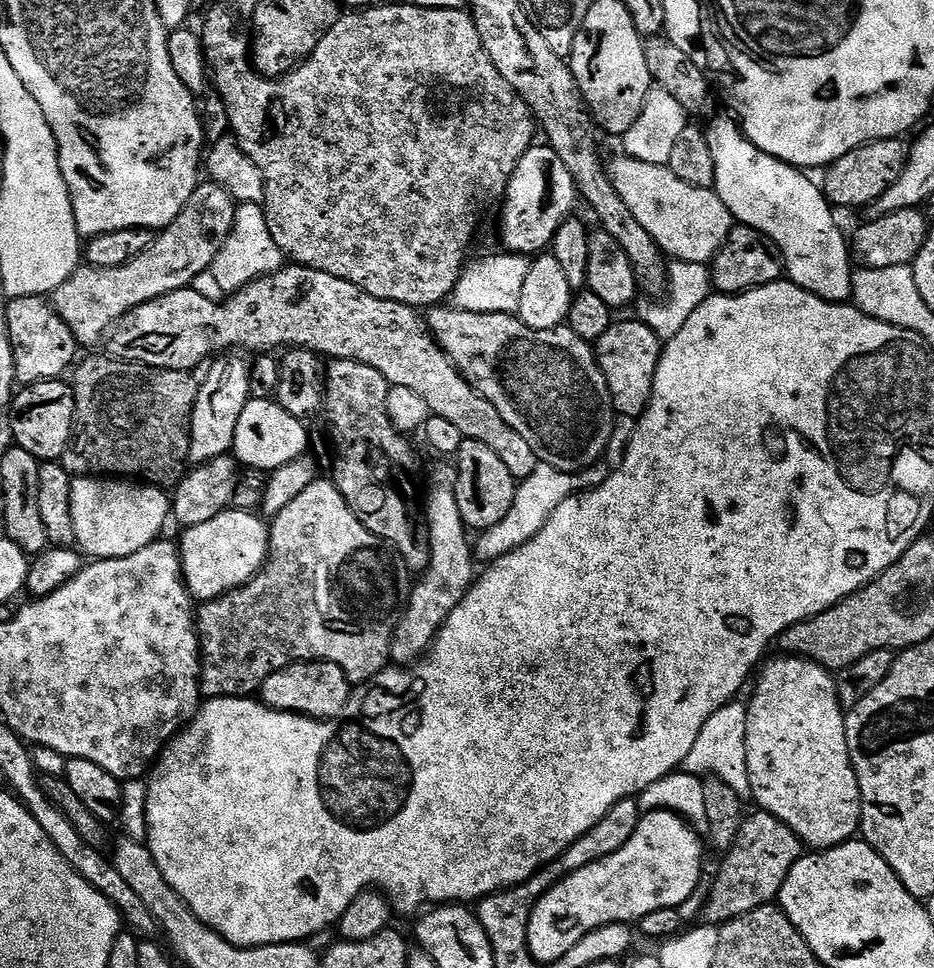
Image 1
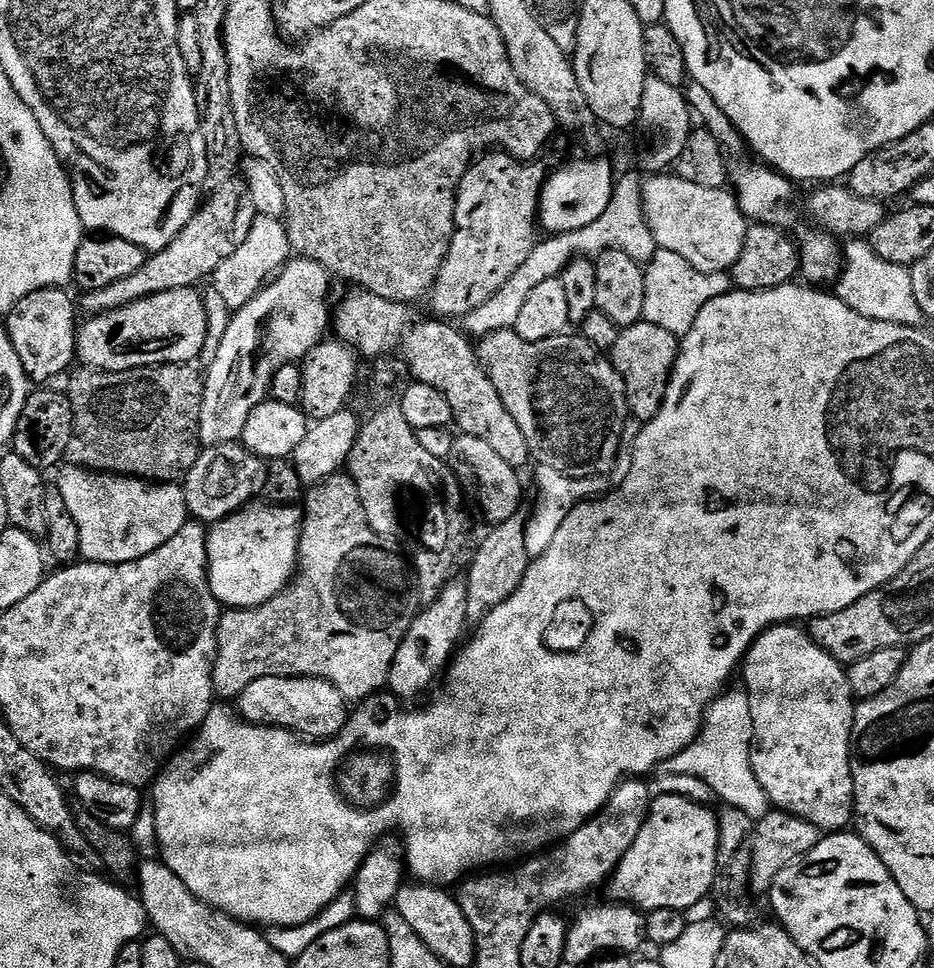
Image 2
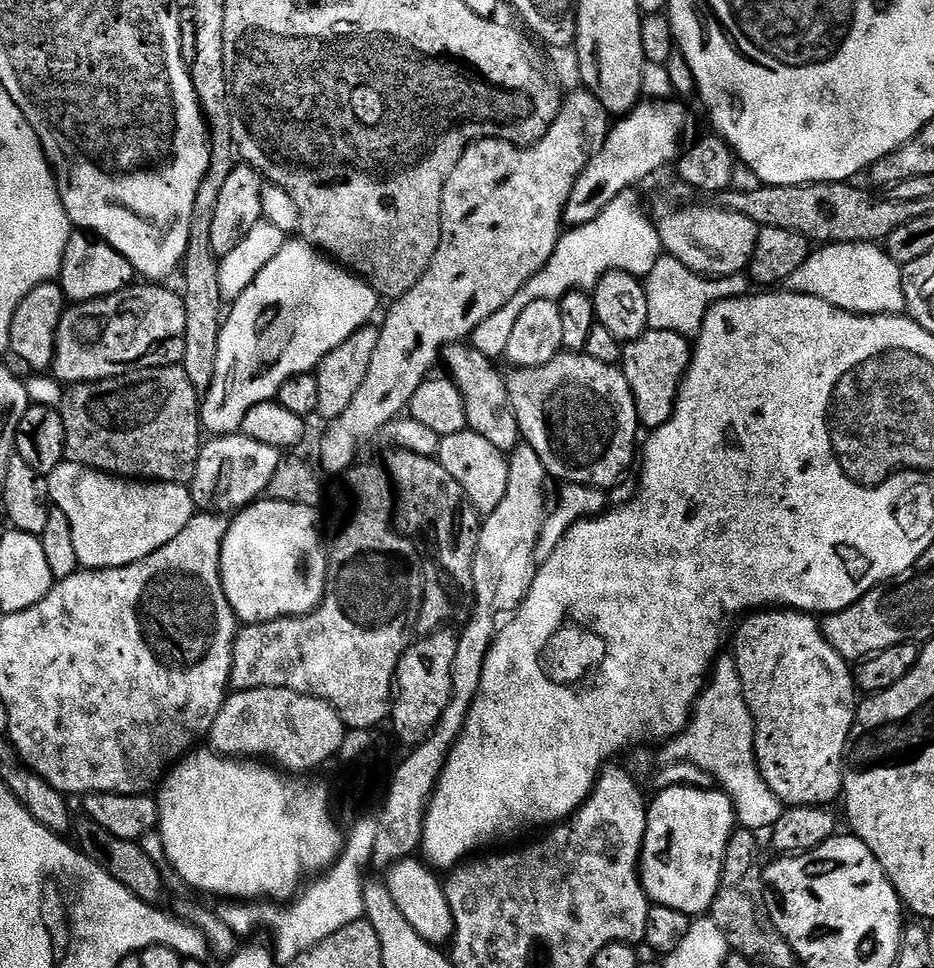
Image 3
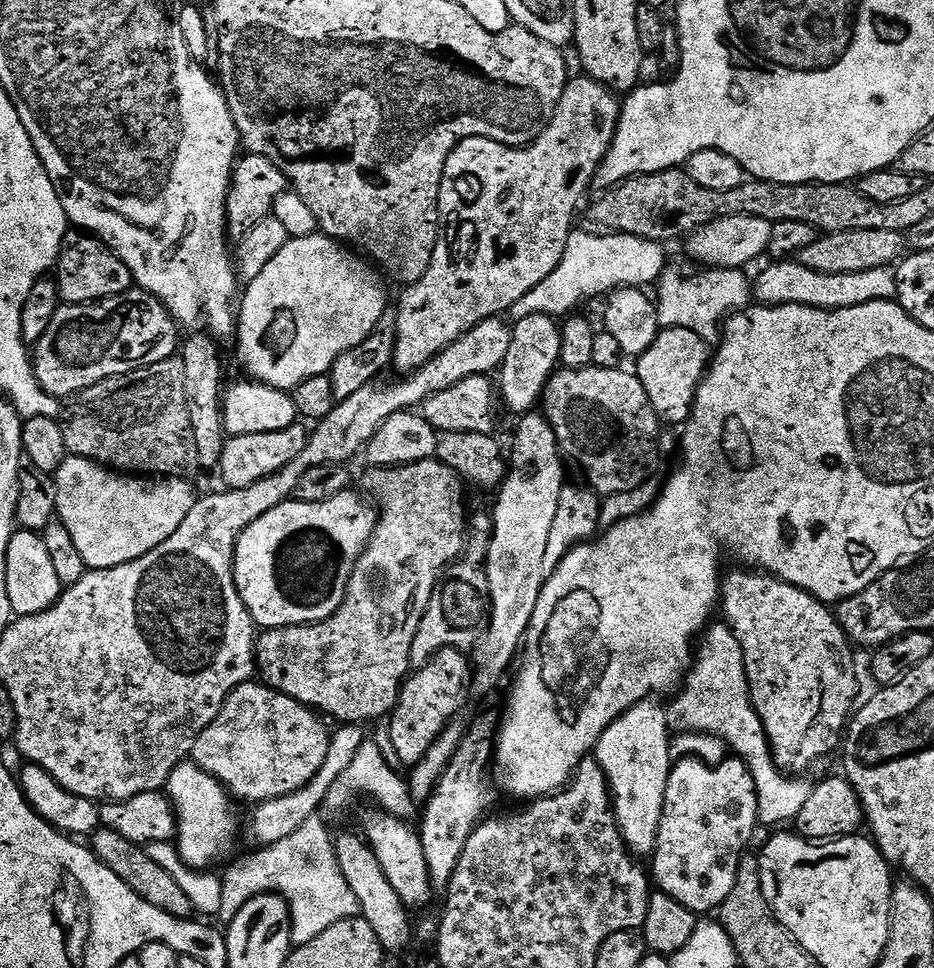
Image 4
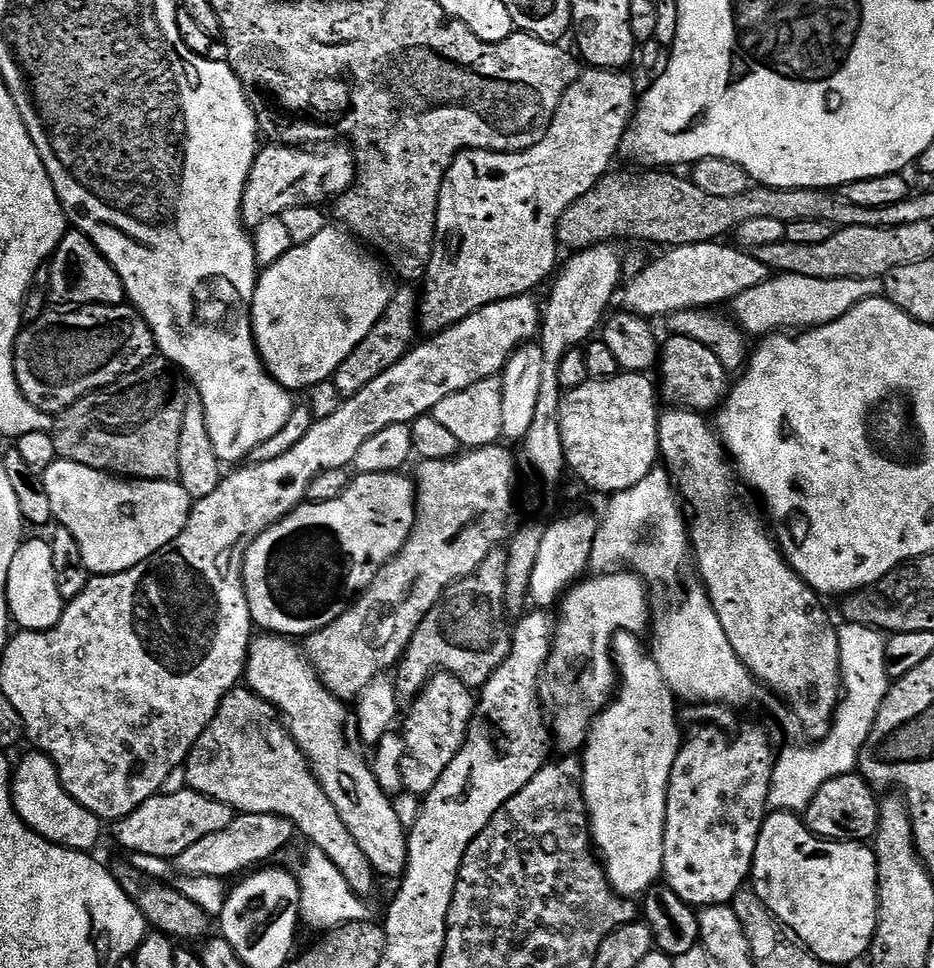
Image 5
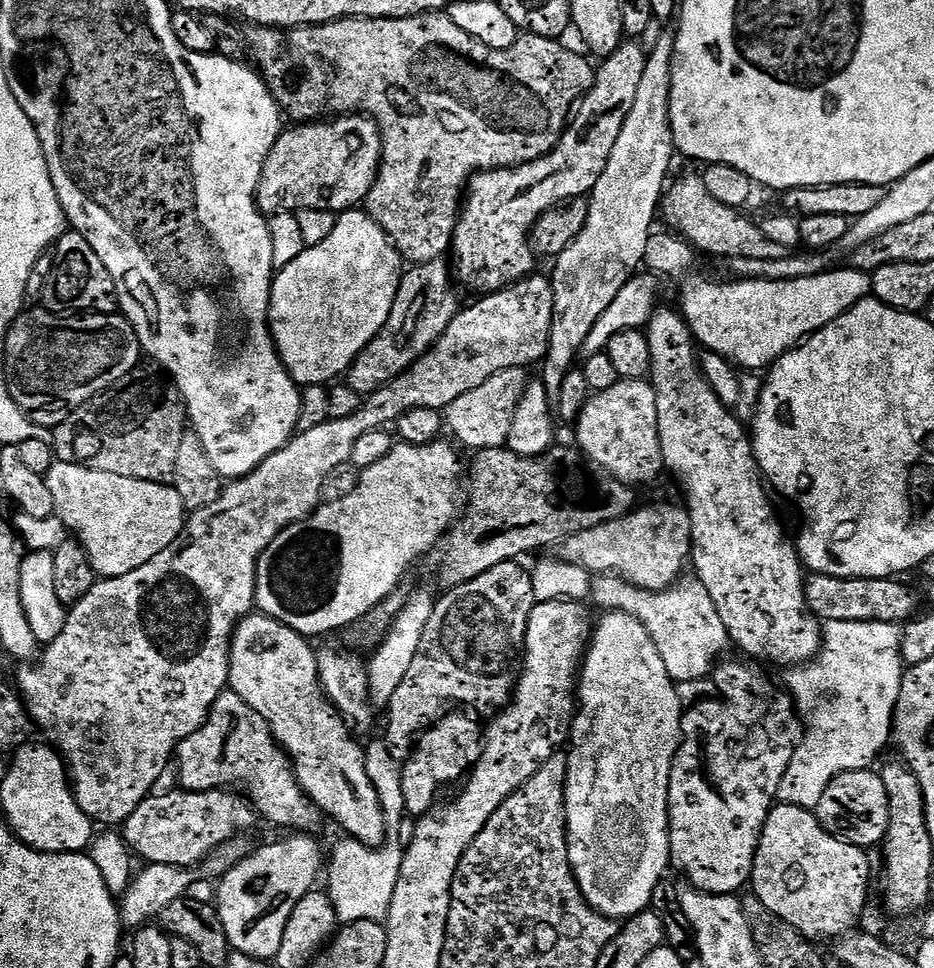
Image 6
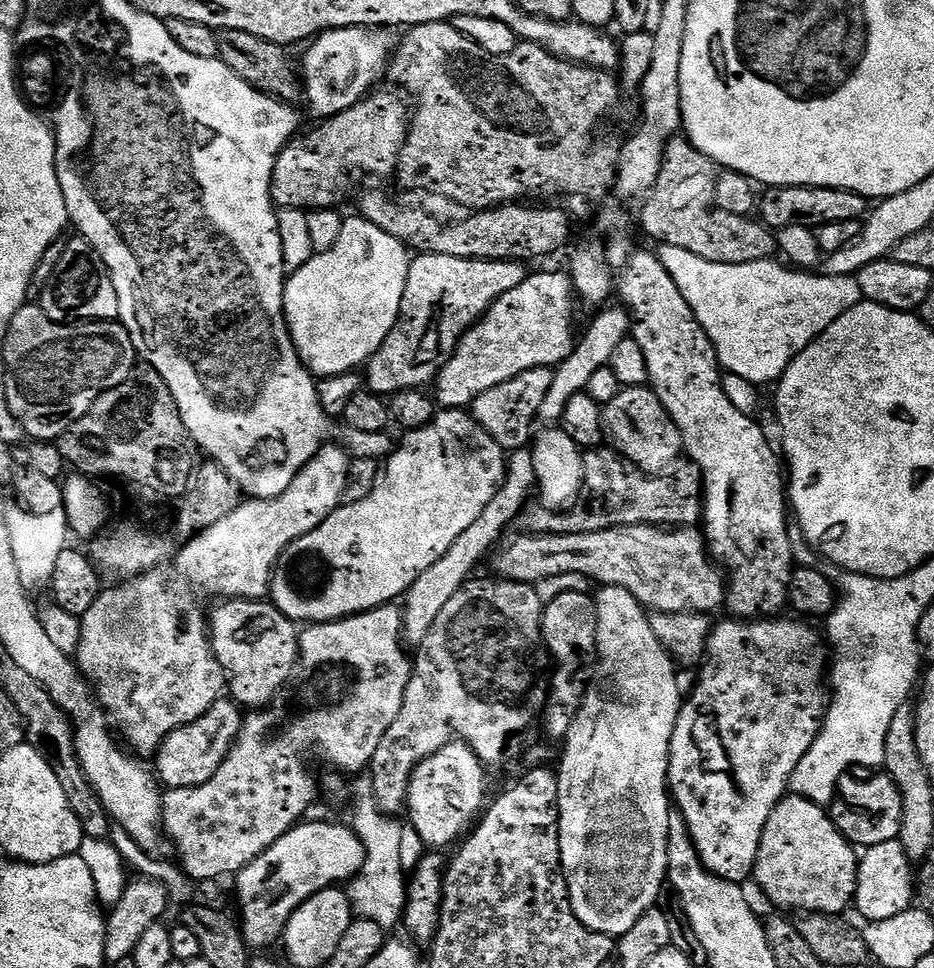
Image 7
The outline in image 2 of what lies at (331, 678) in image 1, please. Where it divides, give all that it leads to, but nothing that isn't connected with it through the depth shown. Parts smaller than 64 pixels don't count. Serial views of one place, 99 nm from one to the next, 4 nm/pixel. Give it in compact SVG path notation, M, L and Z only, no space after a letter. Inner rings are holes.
M271 676L250 682L246 690L234 701L240 719L250 724L269 724L272 728L285 728L313 742L328 740L338 735L350 715L344 695L330 682L316 676Z

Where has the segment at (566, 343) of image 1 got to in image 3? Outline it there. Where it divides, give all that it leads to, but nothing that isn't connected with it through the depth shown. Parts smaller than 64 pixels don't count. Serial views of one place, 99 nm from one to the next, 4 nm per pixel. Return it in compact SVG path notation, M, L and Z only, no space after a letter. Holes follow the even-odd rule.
M560 351L553 360L539 366L516 366L507 373L508 393L518 418L523 441L538 450L551 477L567 484L611 490L625 479L632 459L638 456L636 435L642 432L630 382L617 365L598 362L584 352Z

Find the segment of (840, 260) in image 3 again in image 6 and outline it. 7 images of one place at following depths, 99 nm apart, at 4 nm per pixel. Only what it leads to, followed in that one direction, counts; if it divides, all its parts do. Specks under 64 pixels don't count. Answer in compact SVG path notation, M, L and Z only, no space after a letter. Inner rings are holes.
M851 266L840 267L833 267L820 276L797 280L728 278L725 284L720 280L696 280L684 292L682 315L688 321L693 336L707 351L717 352L744 370L768 370L781 356L846 314L858 301L869 299L872 291L871 275Z

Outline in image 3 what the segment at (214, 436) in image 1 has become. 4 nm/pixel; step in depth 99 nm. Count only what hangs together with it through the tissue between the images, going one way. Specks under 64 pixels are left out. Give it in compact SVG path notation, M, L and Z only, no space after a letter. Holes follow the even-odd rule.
M289 239L282 246L282 250L278 250L278 254L274 254L274 258L266 266L266 270L262 270L262 274L258 274L258 278L254 278L254 282L250 282L246 294L242 294L242 298L231 301L230 307L227 309L224 322L220 325L218 362L214 366L214 382L210 382L207 392L203 393L200 406L200 423L203 431L218 436L239 433L243 429L246 414L254 406L275 401L282 390L282 382L286 382L303 372L315 373L316 368L322 362L322 358L326 358L326 354L330 354L330 350L334 350L334 346L342 346L342 342L346 342L346 338L350 338L350 334L354 334L359 328L365 327L371 321L368 319L375 314L376 307L379 304L382 304L381 297L376 295L376 291L372 289L367 280L360 279L351 270L345 270L343 267L337 266L325 253L313 248L311 244L303 239Z

